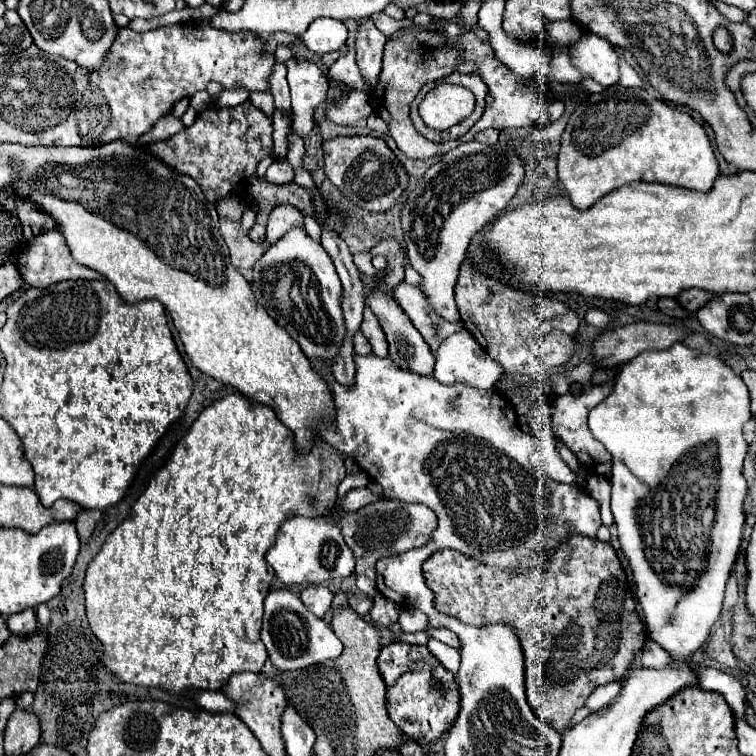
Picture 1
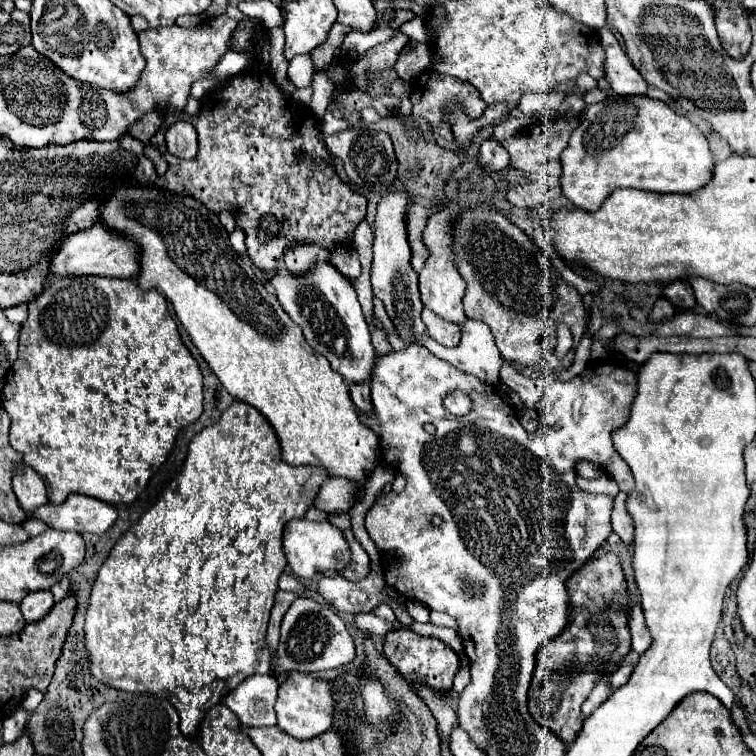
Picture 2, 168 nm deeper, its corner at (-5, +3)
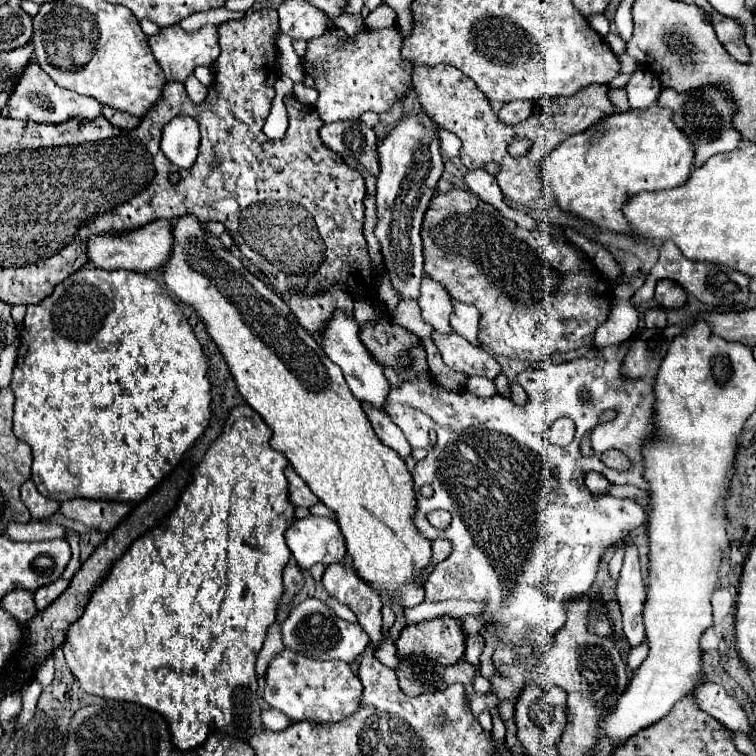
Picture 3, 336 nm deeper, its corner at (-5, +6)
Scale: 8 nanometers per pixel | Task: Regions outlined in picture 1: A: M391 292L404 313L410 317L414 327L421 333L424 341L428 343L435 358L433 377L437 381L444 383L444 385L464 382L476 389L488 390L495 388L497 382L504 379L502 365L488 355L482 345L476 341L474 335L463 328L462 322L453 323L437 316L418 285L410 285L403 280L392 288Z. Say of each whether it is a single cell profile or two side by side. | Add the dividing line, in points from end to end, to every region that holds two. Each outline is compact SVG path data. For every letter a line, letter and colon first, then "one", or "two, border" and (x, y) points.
A: two, border (462, 328), (448, 336), (434, 353)

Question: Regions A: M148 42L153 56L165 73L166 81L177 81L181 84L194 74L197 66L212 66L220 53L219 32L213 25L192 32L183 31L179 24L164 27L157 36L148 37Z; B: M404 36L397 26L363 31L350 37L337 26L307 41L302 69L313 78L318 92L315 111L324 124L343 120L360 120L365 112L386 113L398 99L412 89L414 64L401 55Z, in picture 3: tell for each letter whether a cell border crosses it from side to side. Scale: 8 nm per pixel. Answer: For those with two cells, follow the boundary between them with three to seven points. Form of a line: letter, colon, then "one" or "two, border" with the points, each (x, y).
A: one
B: one

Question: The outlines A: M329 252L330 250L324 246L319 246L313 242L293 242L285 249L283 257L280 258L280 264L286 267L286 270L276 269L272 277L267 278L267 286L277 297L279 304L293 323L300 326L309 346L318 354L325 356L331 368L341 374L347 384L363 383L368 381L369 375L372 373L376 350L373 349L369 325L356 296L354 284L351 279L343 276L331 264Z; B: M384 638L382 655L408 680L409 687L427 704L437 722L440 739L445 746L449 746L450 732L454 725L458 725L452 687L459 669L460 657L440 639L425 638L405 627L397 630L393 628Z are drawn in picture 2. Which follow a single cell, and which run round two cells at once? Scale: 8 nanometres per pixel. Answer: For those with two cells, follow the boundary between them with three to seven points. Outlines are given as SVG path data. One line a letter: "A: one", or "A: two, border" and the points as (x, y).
A: two, border (328, 261), (321, 258), (315, 259), (304, 272), (293, 273), (289, 269), (286, 270)
B: two, border (409, 683), (425, 686), (438, 696), (442, 696), (452, 689)

